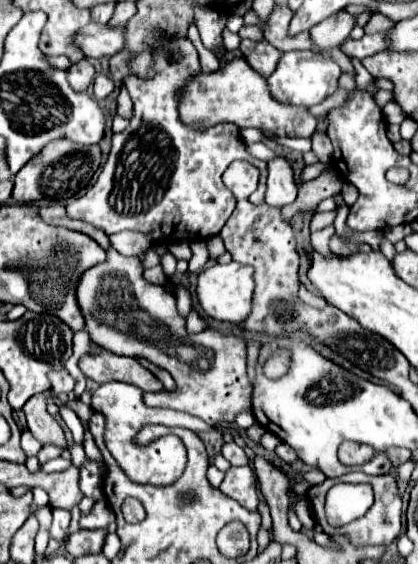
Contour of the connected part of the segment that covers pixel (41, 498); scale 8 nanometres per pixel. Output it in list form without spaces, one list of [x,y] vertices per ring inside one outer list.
[[[33,488],[33,502],[31,502],[31,514],[35,514],[39,508],[43,508],[43,506],[47,506],[47,502],[49,502],[49,496],[47,496],[47,492],[43,490],[43,488]]]

